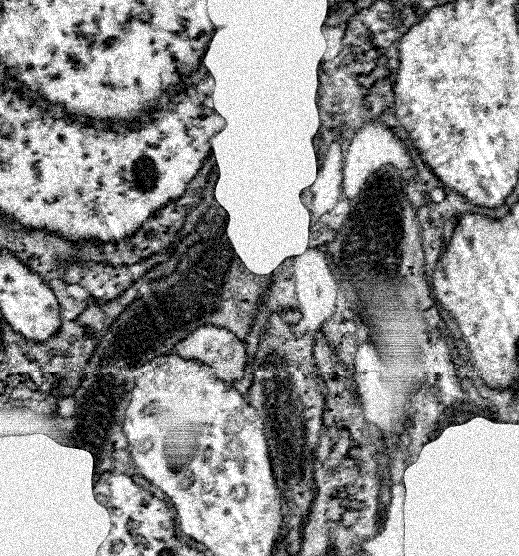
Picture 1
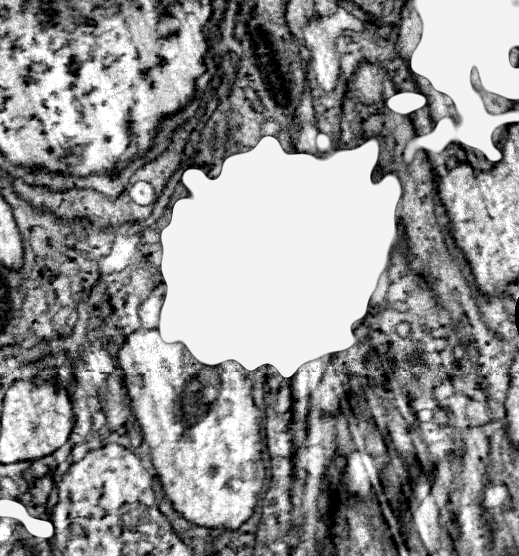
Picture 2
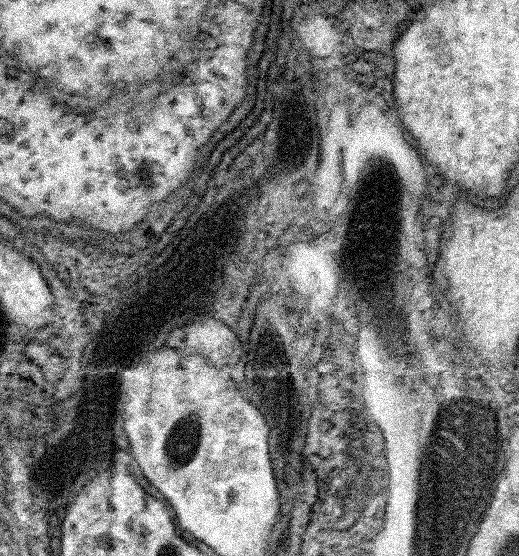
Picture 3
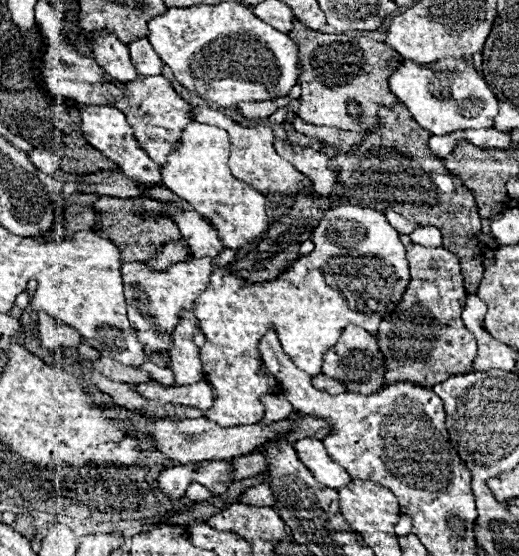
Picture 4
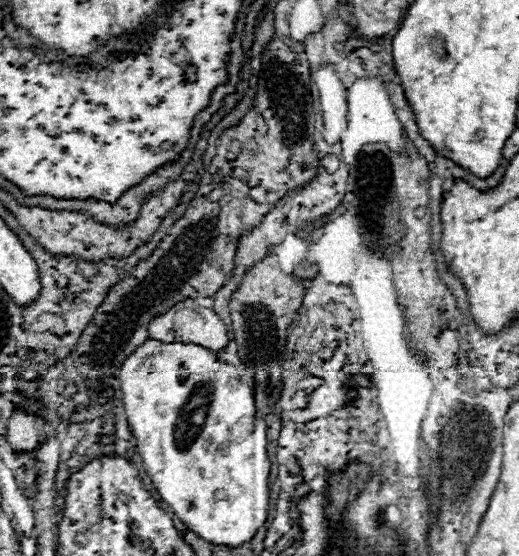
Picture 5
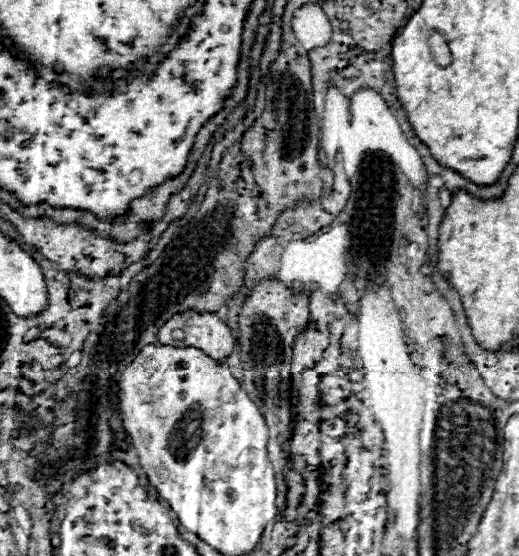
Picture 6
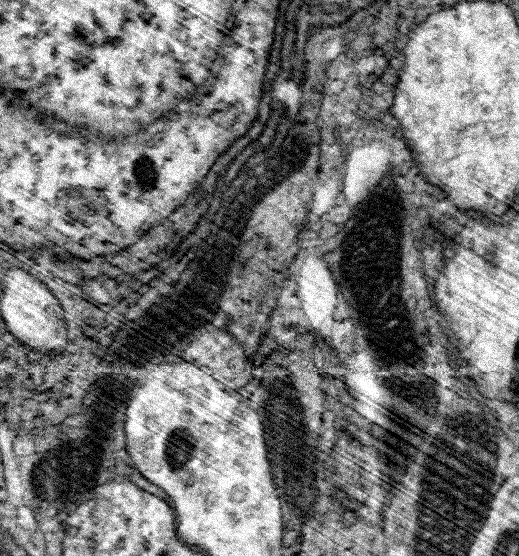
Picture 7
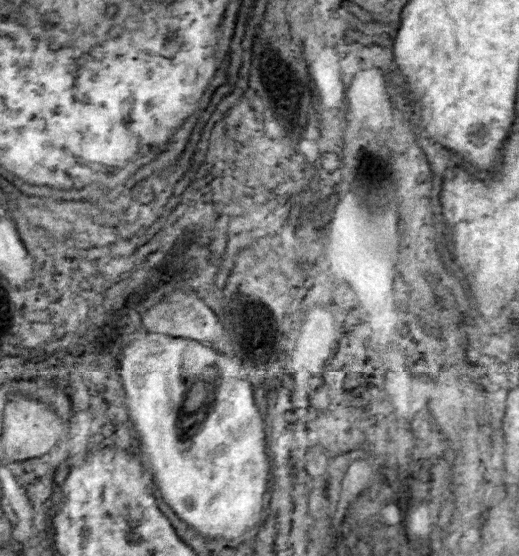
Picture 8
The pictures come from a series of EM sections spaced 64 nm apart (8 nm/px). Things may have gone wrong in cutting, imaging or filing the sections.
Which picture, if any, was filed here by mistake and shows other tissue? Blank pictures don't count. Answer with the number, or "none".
4

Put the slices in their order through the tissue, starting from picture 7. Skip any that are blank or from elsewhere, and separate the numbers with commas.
7, 1, 3, 6, 5, 8, 2

